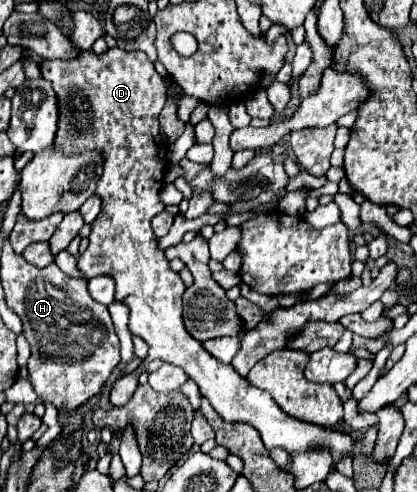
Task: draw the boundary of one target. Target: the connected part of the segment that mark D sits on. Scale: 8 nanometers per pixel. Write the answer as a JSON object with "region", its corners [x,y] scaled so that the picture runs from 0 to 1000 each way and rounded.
{"region":[[[283,96],[240,112],[187,104],[187,116],[168,124],[101,124],[96,148],[125,169],[144,209],[144,250],[125,299],[149,303],[158,315],[240,307],[249,323],[249,348],[225,388],[225,396],[245,404],[245,425],[221,449],[211,502],[192,518],[187,543],[211,563],[259,559],[273,567],[273,608],[312,628],[307,665],[317,681],[341,685],[360,705],[341,746],[273,774],[264,819],[302,823],[331,783],[331,762],[350,754],[360,734],[388,730],[436,746],[537,856],[604,864],[624,880],[638,913],[671,909],[691,921],[724,921],[787,909],[801,937],[839,925],[849,896],[835,880],[691,848],[652,815],[643,795],[604,787],[556,742],[508,730],[484,697],[441,673],[436,596],[446,583],[432,559],[408,547],[403,526],[393,522],[393,510],[379,506],[379,486],[360,465],[365,441],[398,421],[384,404],[384,384],[403,331],[398,291],[379,262],[379,234],[398,209],[398,165],[374,148],[355,116],[341,104],[293,104]]]}

